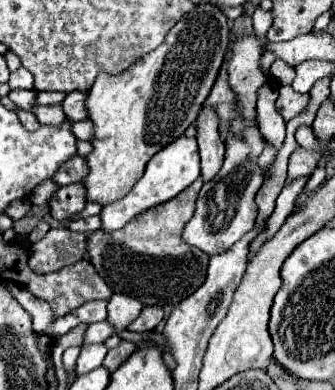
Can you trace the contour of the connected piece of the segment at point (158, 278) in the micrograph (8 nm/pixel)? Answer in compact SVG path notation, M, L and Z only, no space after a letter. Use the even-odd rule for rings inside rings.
M197 178L187 190L155 206L155 210L133 218L123 230L115 234L103 234L103 230L89 234L91 264L95 266L99 276L111 286L113 292L129 294L143 304L175 306L203 284L209 256L203 250L193 248L181 240L183 228L195 212L195 200L201 186L203 178ZM149 258L155 258L159 262L149 264Z

